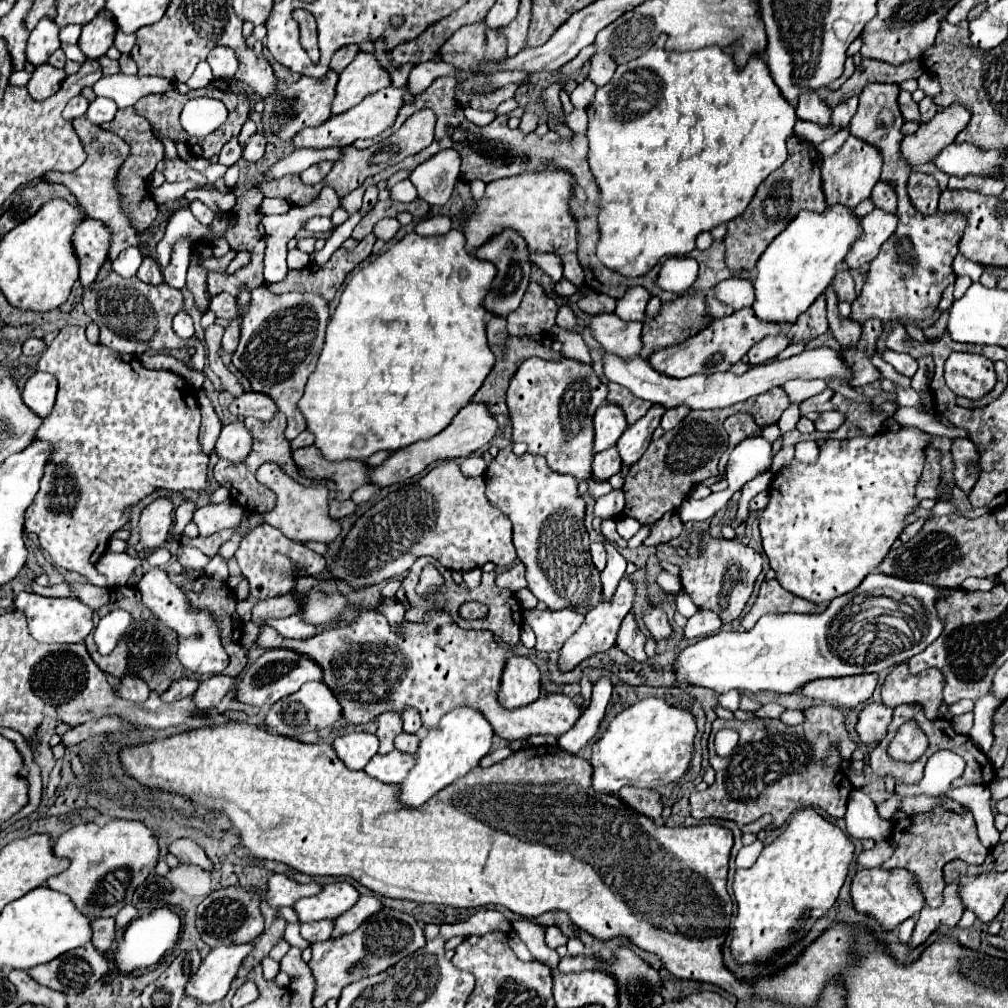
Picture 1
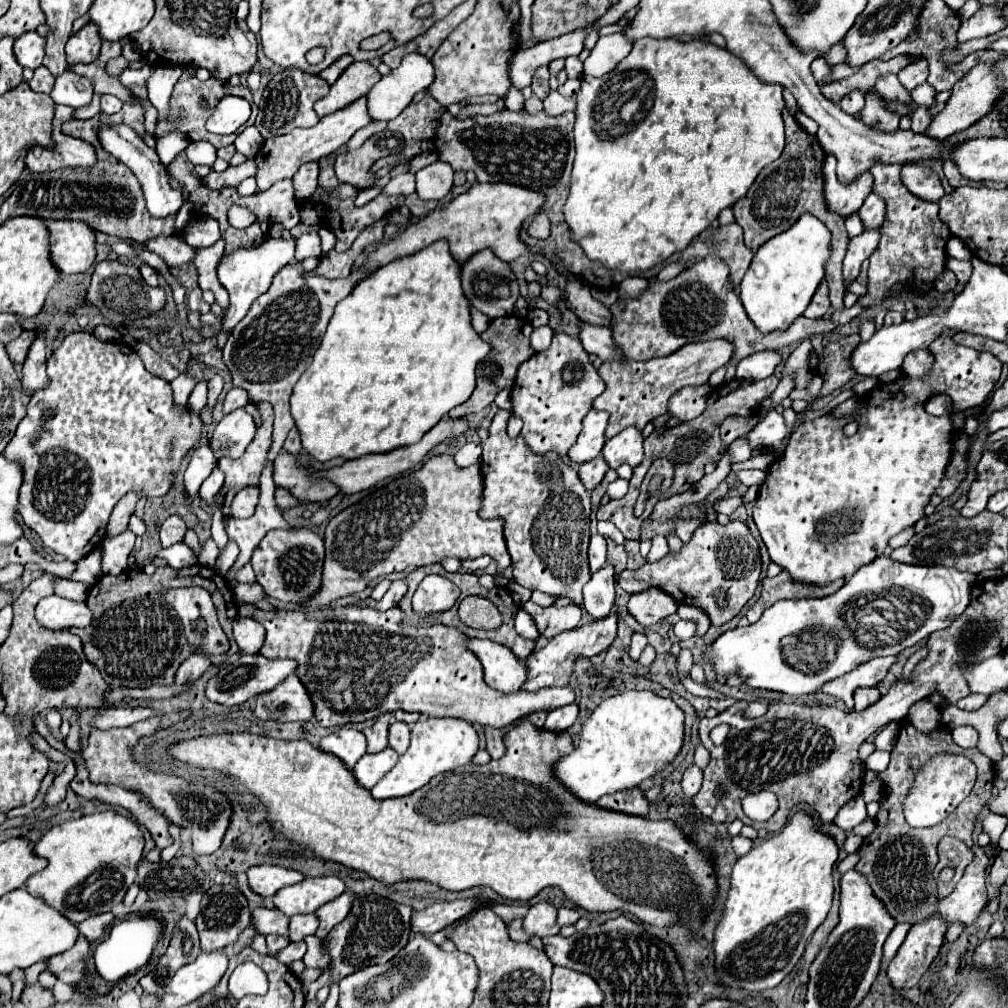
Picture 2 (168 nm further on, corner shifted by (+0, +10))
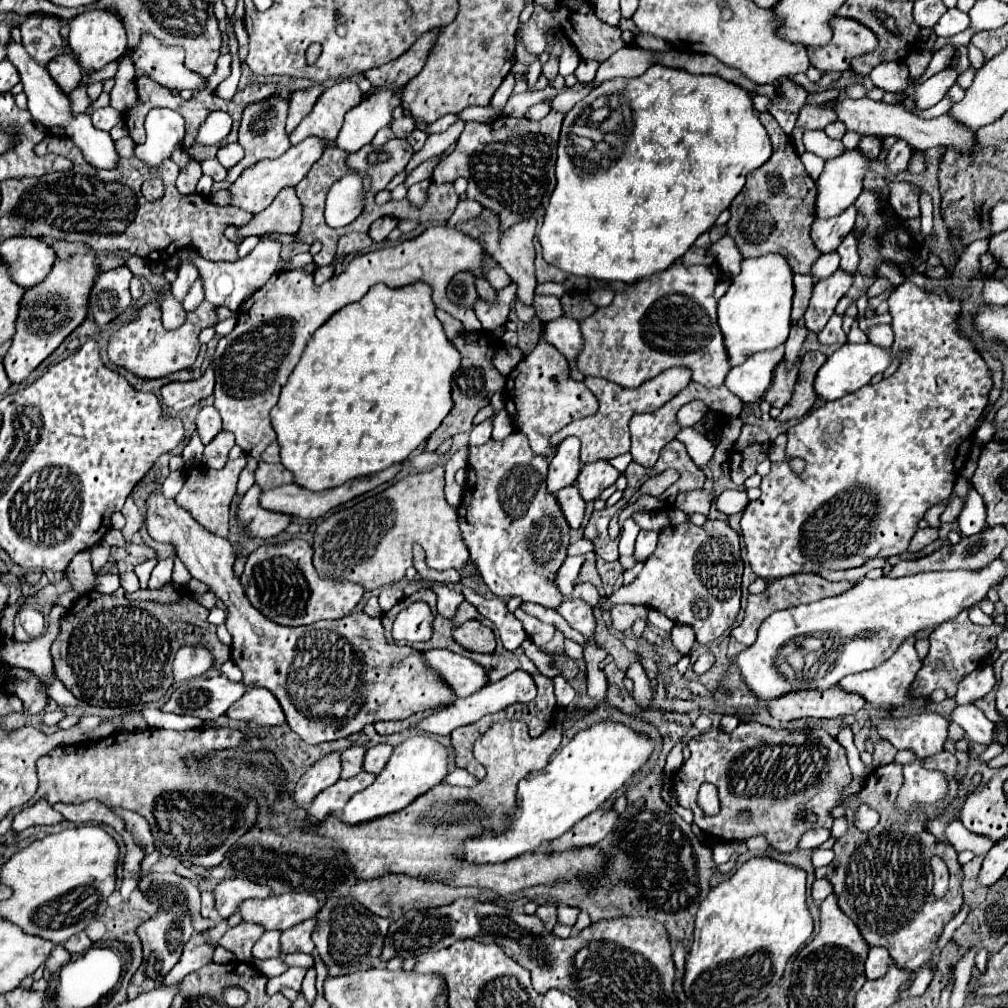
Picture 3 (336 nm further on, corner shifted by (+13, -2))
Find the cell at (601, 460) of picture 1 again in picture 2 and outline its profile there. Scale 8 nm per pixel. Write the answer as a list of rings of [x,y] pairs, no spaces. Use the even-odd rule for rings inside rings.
[[[596,457],[590,463],[582,463],[578,469],[578,475],[580,475],[580,481],[584,483],[586,491],[594,491],[596,485],[600,485],[600,481],[604,479],[606,471],[608,471],[606,461],[602,461],[602,457]]]

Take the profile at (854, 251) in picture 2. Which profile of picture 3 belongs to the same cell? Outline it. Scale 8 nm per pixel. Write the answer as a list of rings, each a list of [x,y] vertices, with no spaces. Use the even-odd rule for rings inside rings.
[[[837,269],[831,277],[817,281],[815,289],[813,289],[813,297],[811,303],[805,311],[805,325],[807,329],[819,333],[825,323],[829,321],[829,317],[833,315],[833,309],[837,305],[837,301],[849,291],[849,287],[853,285],[853,273],[845,273],[845,269]]]

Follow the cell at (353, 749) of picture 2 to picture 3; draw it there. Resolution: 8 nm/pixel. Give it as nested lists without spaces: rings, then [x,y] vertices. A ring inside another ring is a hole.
[[[337,751],[323,755],[315,761],[307,773],[295,785],[295,803],[299,807],[309,805],[323,789],[337,783],[341,777],[341,755]]]

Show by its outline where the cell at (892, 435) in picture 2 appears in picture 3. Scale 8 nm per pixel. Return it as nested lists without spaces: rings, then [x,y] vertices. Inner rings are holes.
[[[911,281],[893,289],[887,303],[895,331],[891,349],[909,349],[909,355],[901,361],[895,375],[813,409],[803,421],[789,429],[787,457],[771,465],[769,475],[761,481],[761,497],[751,501],[741,517],[747,557],[757,577],[777,579],[793,573],[837,571],[863,565],[875,555],[887,559],[903,553],[923,513],[951,495],[953,483],[969,459],[975,423],[989,401],[987,395],[993,381],[983,357],[973,349],[971,341],[955,331],[959,303],[945,293],[929,293]],[[791,457],[807,461],[801,475],[789,469]]]

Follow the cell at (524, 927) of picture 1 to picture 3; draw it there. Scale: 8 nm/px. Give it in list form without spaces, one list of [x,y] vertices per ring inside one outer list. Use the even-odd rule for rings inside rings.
[[[543,905],[543,907],[537,907],[535,917],[541,919],[541,923],[545,925],[545,931],[553,931],[553,927],[555,927],[555,923],[557,923],[557,921],[555,921],[557,909],[555,909],[555,905]]]

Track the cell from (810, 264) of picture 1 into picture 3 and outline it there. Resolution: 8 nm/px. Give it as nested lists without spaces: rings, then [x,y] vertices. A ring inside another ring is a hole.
[[[767,253],[741,263],[741,273],[731,279],[729,291],[719,299],[719,327],[731,365],[741,365],[749,355],[777,349],[787,341],[793,293],[793,269],[781,253]]]

